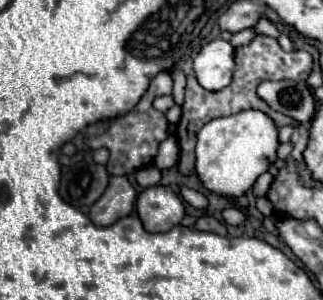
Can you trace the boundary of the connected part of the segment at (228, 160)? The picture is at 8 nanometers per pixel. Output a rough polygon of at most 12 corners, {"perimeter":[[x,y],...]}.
{"perimeter":[[260,110],[214,118],[196,142],[200,184],[240,198],[276,160]]}

